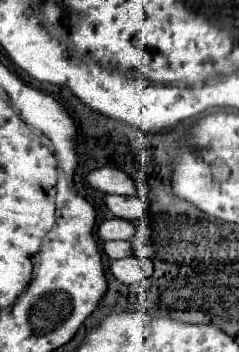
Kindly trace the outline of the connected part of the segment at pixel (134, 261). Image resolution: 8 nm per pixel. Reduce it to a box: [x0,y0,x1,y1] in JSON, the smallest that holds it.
[110,256,154,284]

